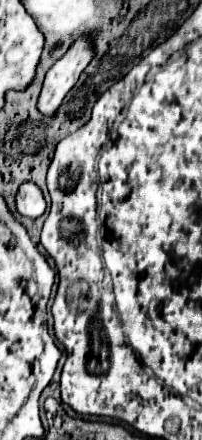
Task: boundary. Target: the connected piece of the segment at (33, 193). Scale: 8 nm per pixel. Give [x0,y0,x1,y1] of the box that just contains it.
[16,181,46,219]

